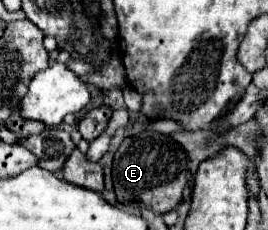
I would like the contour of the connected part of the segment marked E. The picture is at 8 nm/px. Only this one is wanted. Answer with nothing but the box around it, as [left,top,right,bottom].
[113,131,189,213]

